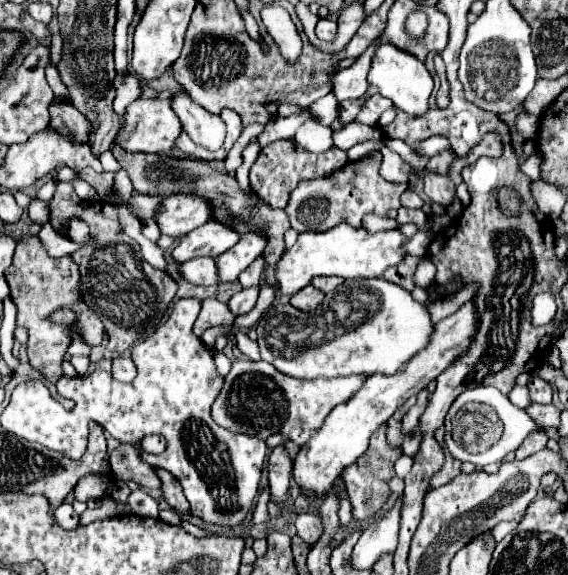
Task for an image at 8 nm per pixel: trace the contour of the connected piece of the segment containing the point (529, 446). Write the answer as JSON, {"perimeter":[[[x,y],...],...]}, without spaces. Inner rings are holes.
{"perimeter":[[[544,431],[530,433],[530,435],[524,439],[524,443],[516,449],[516,459],[526,459],[528,455],[532,455],[532,453],[544,449],[546,443],[548,443],[548,437],[546,437]]]}

